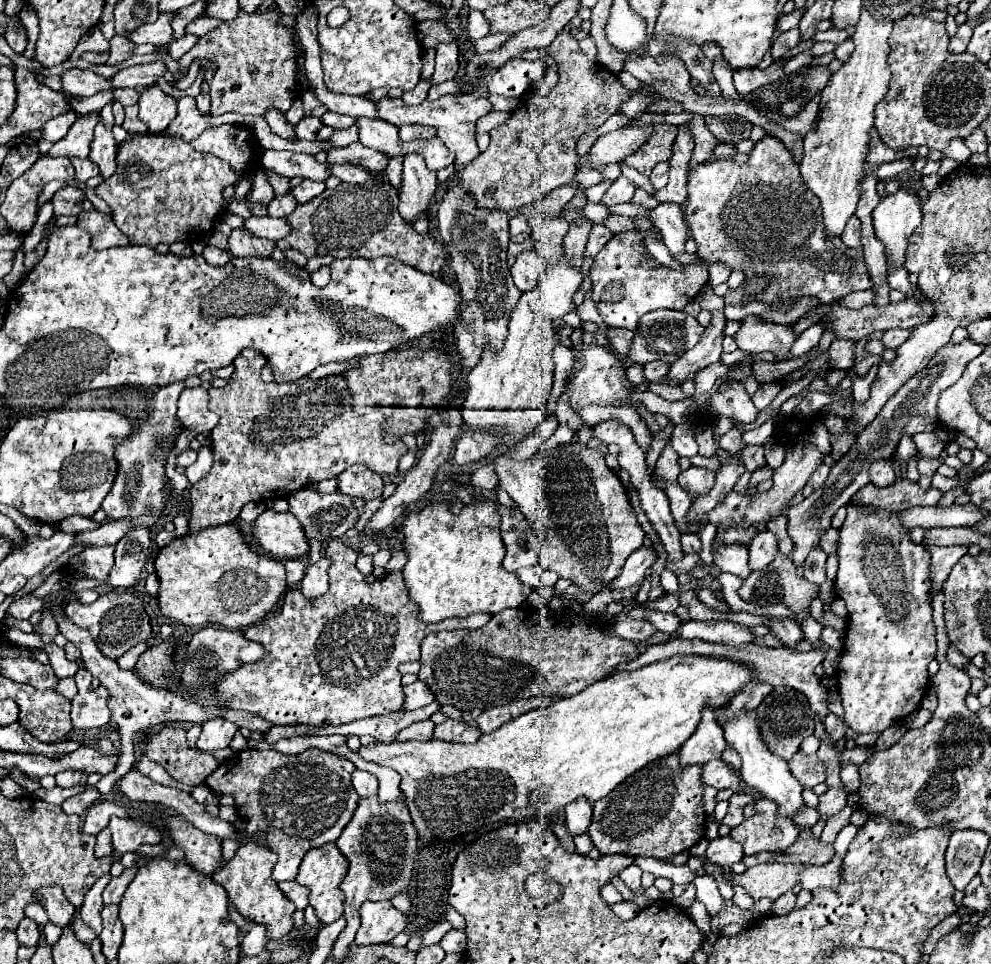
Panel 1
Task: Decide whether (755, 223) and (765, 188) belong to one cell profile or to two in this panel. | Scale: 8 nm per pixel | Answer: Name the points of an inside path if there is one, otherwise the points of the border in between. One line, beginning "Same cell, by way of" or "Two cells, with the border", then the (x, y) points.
Same cell, by way of (769, 208)

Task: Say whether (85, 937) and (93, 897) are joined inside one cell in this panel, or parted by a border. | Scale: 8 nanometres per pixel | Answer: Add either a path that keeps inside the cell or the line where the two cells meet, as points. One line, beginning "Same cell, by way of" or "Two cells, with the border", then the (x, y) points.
Two cells, with the border (81, 906), (81, 920), (97, 934), (97, 937)

